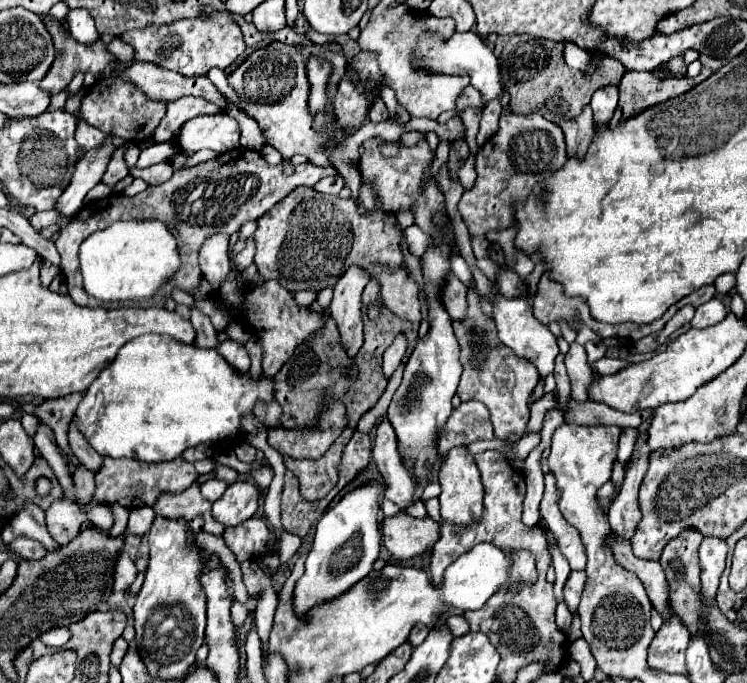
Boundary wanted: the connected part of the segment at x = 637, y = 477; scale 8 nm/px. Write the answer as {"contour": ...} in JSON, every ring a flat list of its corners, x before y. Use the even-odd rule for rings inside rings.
{"contour":[[649,421,639,425,639,439,635,443,635,451,631,455,631,469,625,473,625,481,623,487,619,491,619,495,613,499,611,507,609,507,609,525,611,531,617,539,625,539,629,541,631,535,635,535,637,525,641,521,641,511,639,511,639,503,637,503,637,491,641,485,641,479,647,471,647,455,651,453,651,449,645,443,645,429,649,427]]}

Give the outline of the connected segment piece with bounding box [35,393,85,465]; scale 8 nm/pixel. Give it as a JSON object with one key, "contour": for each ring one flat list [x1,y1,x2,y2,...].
{"contour":[[71,393,71,395,65,395,65,397,57,397,57,399,47,399,45,403,39,405,39,409,35,413,41,419,41,423,47,423,53,429,57,445,59,445,61,451,65,451,65,455,69,457,71,465,79,465,79,461,69,451,69,445,67,445,67,425,71,421,79,401,83,399,83,395,85,393]]}

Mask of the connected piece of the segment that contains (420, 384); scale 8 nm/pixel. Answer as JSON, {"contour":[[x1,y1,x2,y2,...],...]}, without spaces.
{"contour":[[435,239,435,249,427,251,427,255,421,257,423,261,423,275,427,279,427,303,429,303,429,315,431,315,431,329,425,337,417,339,417,345,413,353,409,355,409,361,405,365,403,381,397,387,391,405,387,409,387,419,393,425,397,439,399,439,399,455,403,457,403,463,411,467,411,475,417,483,425,483,433,463,439,459,439,433,443,425,447,423,453,405,451,399,457,391,459,375,461,375,461,363,459,363,459,345,453,335,451,327,451,317,447,311,443,311,439,303,439,291,445,283,445,277,449,273,449,261,447,255,455,251,449,247,447,241,437,241]]}

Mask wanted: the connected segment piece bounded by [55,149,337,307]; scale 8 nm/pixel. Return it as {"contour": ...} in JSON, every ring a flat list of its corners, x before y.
{"contour":[[235,149,233,153,223,153,217,159,199,163,195,167,185,167,185,161,189,159,187,153,177,153,169,159,173,165,173,177,161,185,149,185,145,195,127,197,125,193,111,193,109,197,87,203,71,221,63,227,61,237,55,241,57,251,61,255,61,271,65,275,65,283,69,287,69,297,81,305,81,307,99,307,101,303,97,299,91,299,83,291,81,275,79,275,79,261,77,261,77,249,79,243,91,235,91,231,109,227,113,221,119,219,159,219,165,221,171,231,175,231,181,253,183,253,183,267,179,269,179,275,171,279,167,287,163,287,163,297,169,295,171,289,181,289,191,295,195,295,201,285,201,267,199,267,199,249,215,233,233,235,241,229,241,225,249,219,259,219,263,213,267,213,275,203,279,203,291,189,299,185,313,187,319,179,327,175,335,175,337,171,333,167,317,167,313,163,303,163,295,167,295,175,285,177,281,165,273,167,269,165,261,153,251,149]]}

